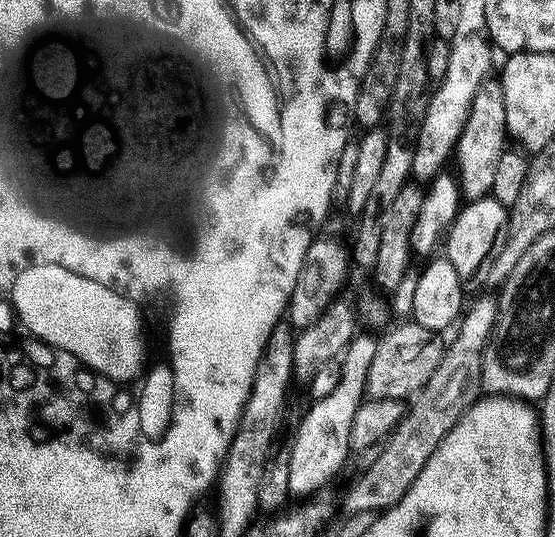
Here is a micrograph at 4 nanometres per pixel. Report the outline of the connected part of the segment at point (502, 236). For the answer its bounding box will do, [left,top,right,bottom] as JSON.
[444,195,510,294]

